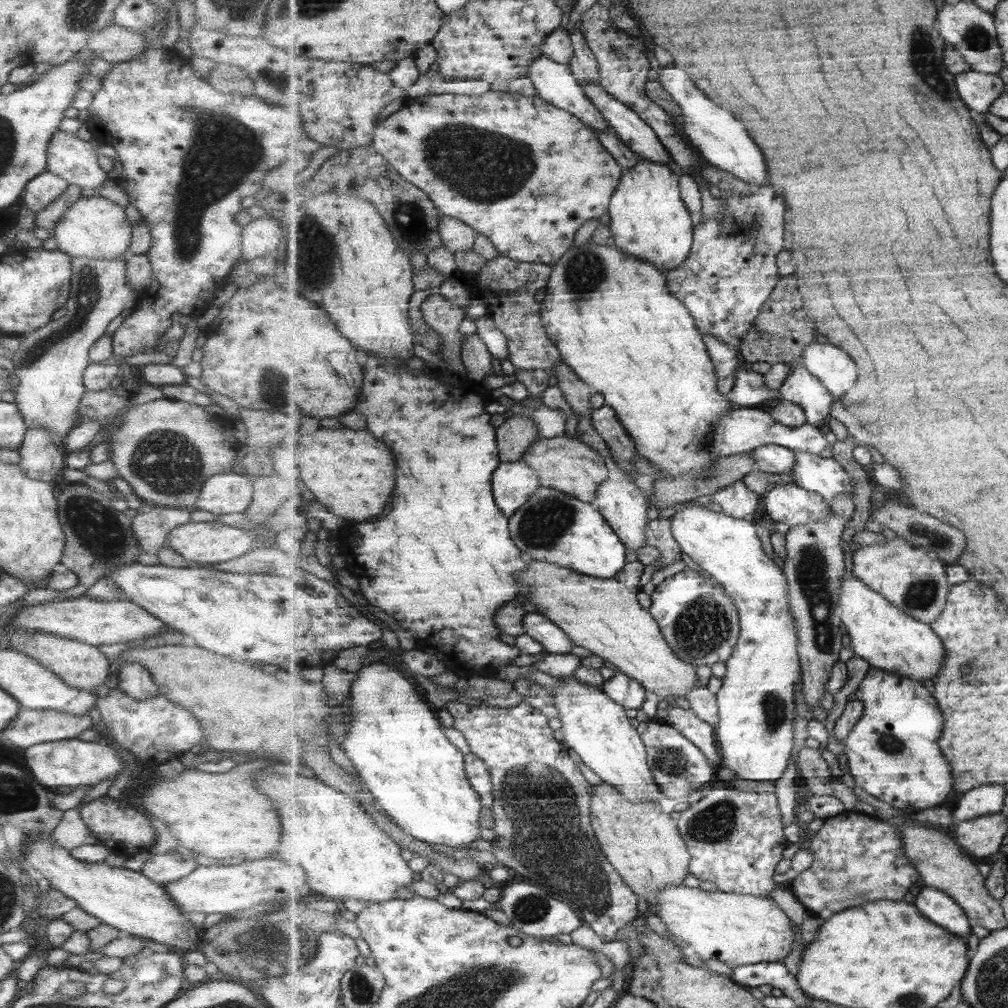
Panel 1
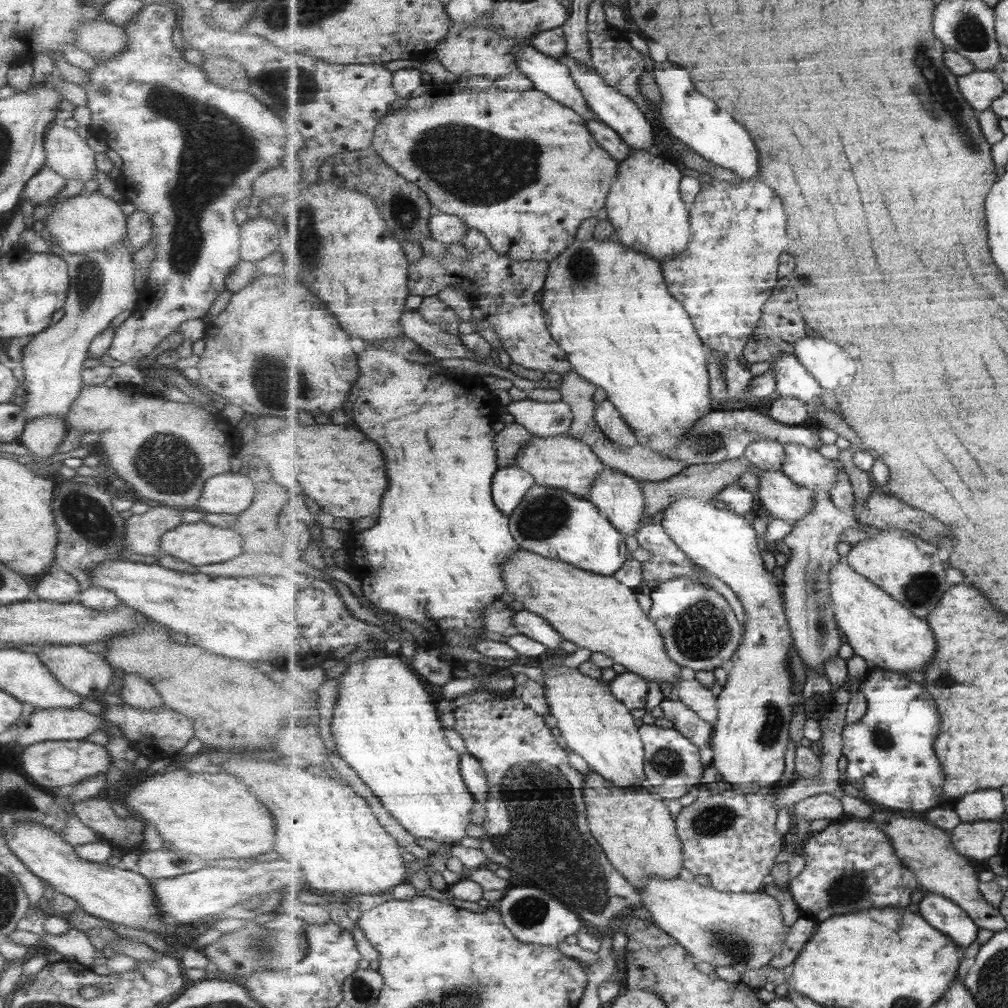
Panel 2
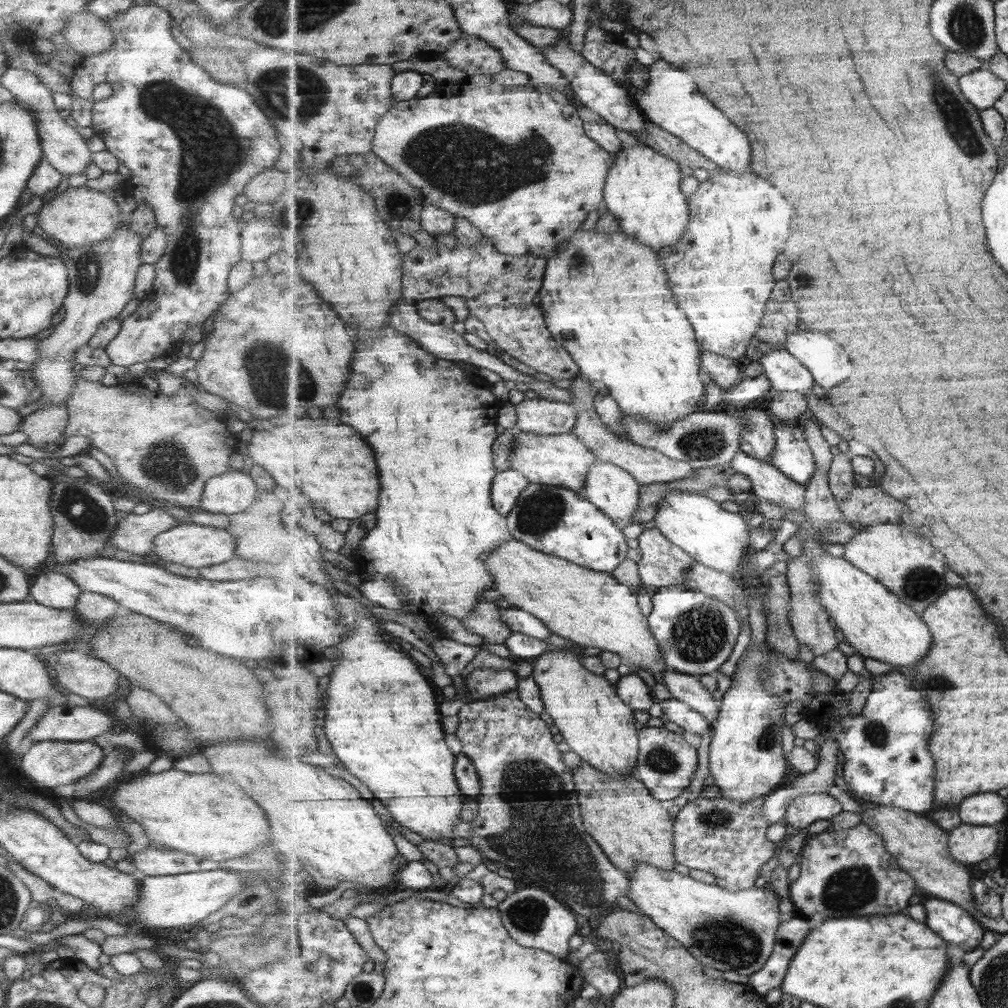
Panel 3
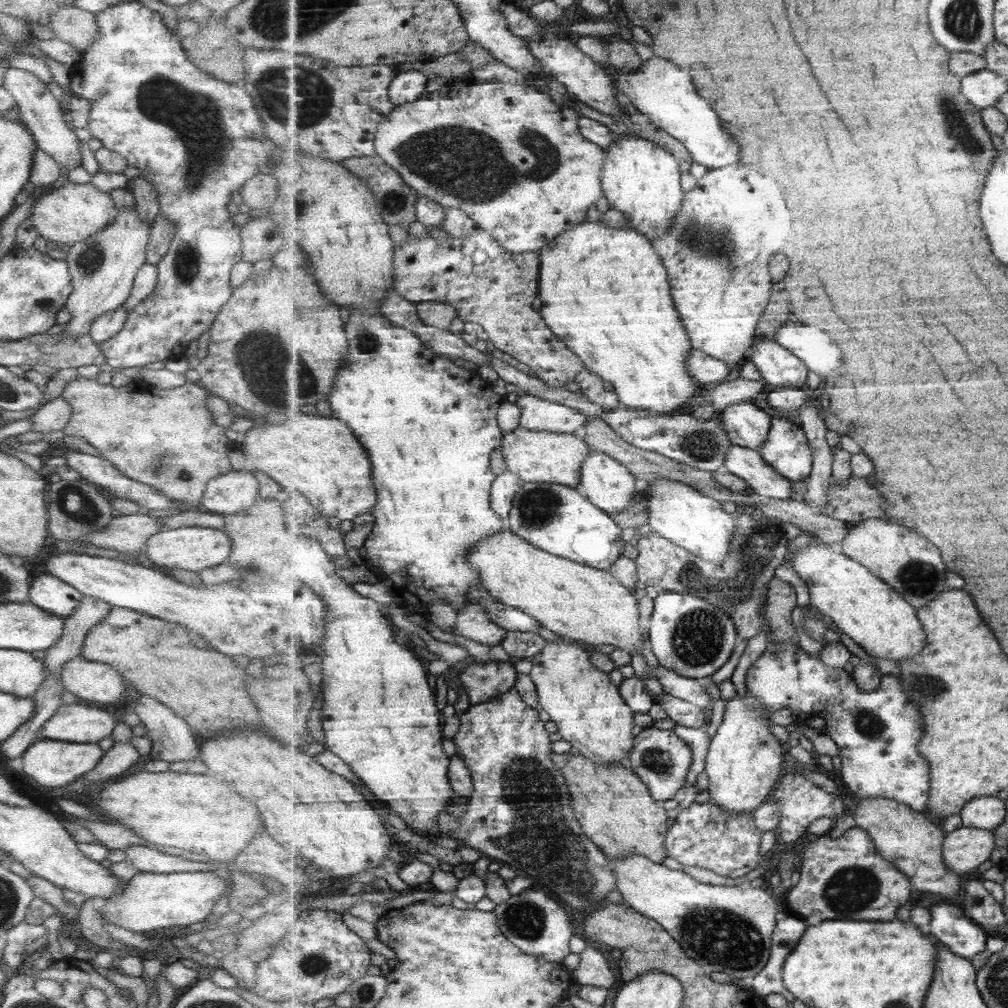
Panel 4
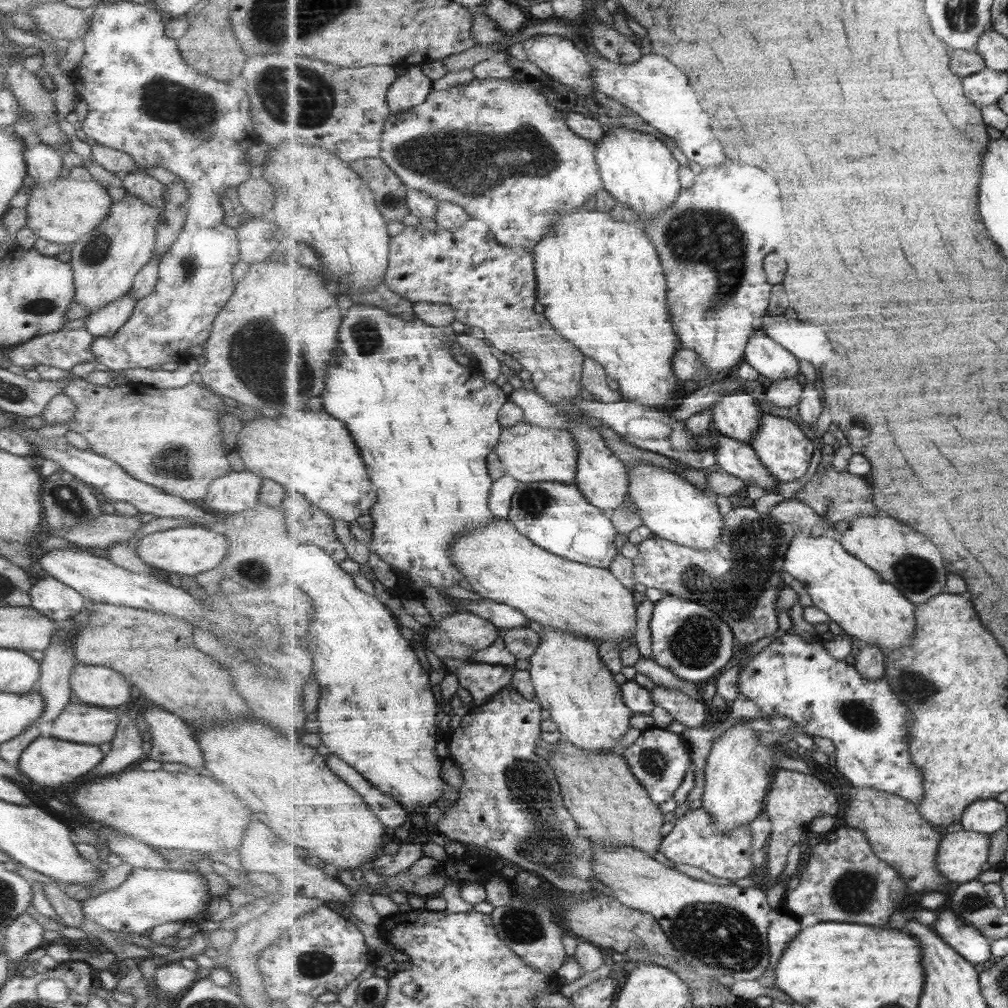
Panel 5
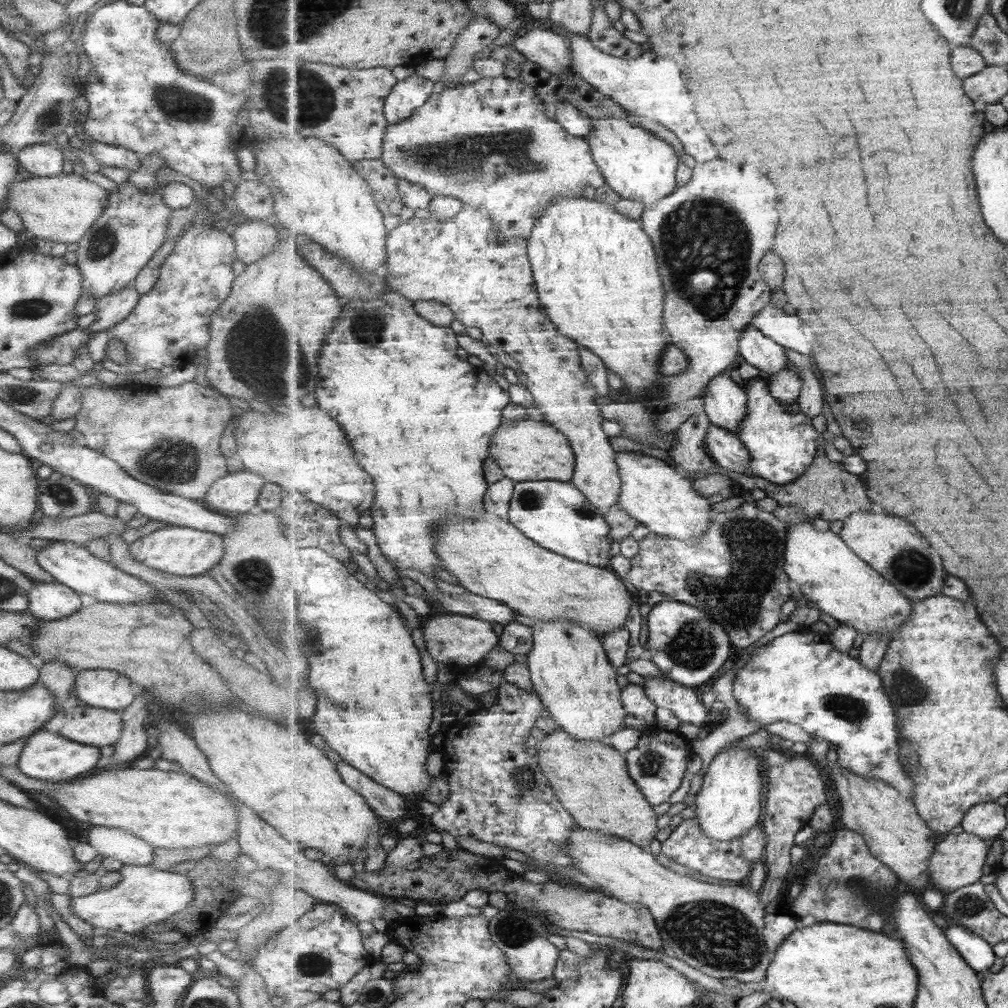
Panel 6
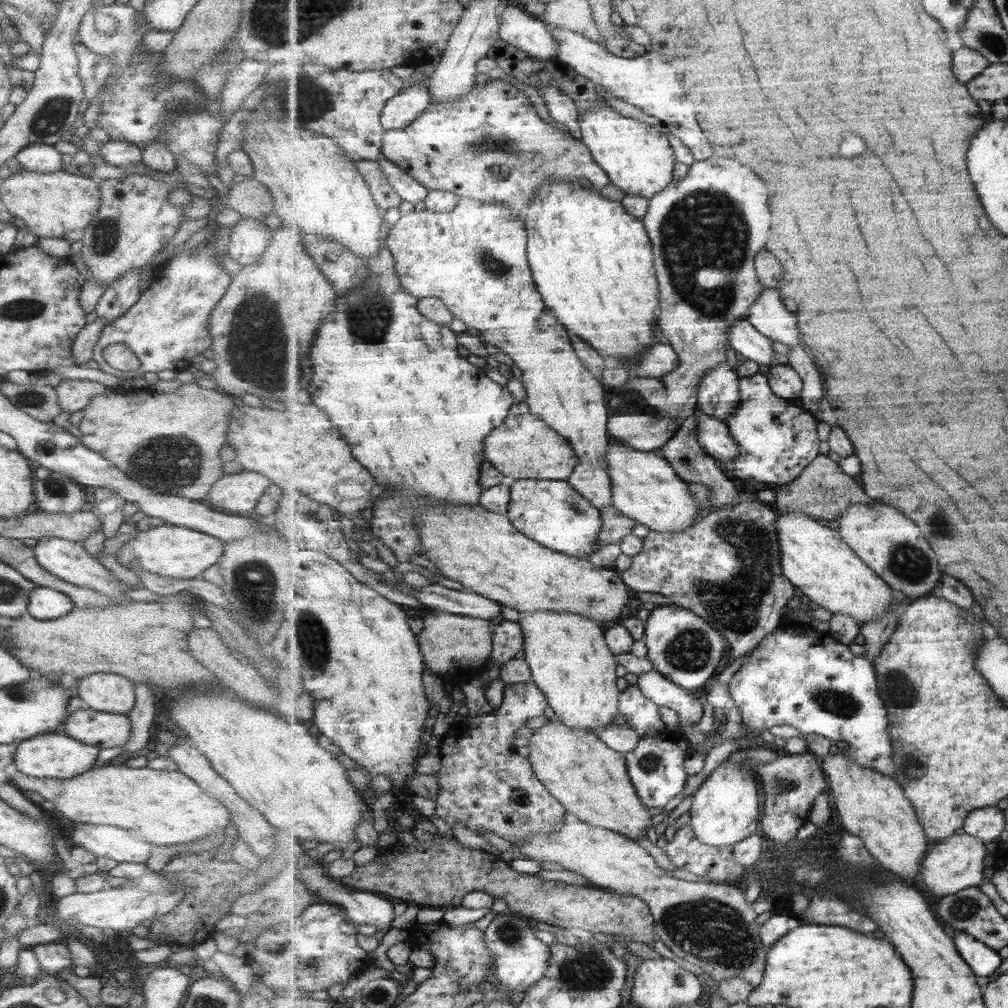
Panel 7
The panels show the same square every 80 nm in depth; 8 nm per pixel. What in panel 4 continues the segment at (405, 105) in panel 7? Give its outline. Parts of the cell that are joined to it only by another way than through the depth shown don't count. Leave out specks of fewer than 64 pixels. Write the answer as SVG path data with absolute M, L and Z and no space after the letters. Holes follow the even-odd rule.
M418 70L398 73L389 88L389 96L393 104L403 106L421 100L425 96L427 80L429 80L427 75Z

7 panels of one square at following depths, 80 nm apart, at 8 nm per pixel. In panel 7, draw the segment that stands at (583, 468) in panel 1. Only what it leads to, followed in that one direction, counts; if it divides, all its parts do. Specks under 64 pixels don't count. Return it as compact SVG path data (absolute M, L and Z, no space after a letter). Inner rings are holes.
M532 412L521 416L511 413L501 428L497 428L493 434L489 434L489 440L485 440L485 456L487 461L504 472L509 481L523 478L568 481L579 464L579 457L570 442Z

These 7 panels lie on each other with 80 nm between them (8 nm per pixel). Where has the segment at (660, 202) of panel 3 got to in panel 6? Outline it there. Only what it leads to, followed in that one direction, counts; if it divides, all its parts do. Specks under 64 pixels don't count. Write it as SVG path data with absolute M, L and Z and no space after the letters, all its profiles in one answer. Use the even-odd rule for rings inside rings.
M614 116L611 119L593 119L593 133L586 139L592 146L594 160L604 173L606 183L621 199L638 200L647 207L678 189L676 174L681 163L673 146L645 128Z

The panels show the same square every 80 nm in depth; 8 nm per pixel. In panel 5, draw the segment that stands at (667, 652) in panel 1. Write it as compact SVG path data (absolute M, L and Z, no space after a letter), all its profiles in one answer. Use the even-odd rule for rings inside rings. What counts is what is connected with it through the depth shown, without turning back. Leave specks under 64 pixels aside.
M496 517L489 528L479 528L467 532L453 544L453 560L461 564L467 580L473 584L475 592L482 598L507 604L542 625L559 631L571 631L579 637L589 637L598 643L605 641L633 642L637 626L637 606L635 596L609 569L580 564L567 560L537 546L528 536L521 534L509 519Z

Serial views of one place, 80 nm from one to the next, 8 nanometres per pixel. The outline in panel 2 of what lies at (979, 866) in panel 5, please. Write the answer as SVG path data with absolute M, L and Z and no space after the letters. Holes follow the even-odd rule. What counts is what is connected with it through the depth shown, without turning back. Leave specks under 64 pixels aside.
M1001 820L960 822L950 831L952 842L957 850L969 860L987 860L1000 854Z

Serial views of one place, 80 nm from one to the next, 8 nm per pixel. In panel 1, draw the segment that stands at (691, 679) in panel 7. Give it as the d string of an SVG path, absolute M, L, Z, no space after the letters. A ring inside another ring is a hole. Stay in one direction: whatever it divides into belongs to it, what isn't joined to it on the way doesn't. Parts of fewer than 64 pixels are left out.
M679 572L655 587L650 594L652 606L650 612L660 624L664 638L668 641L669 646L674 649L681 660L689 661L695 666L705 664L712 666L716 662L726 663L741 638L740 616L737 614L737 608L724 590L719 590L711 580L707 580L699 572Z

